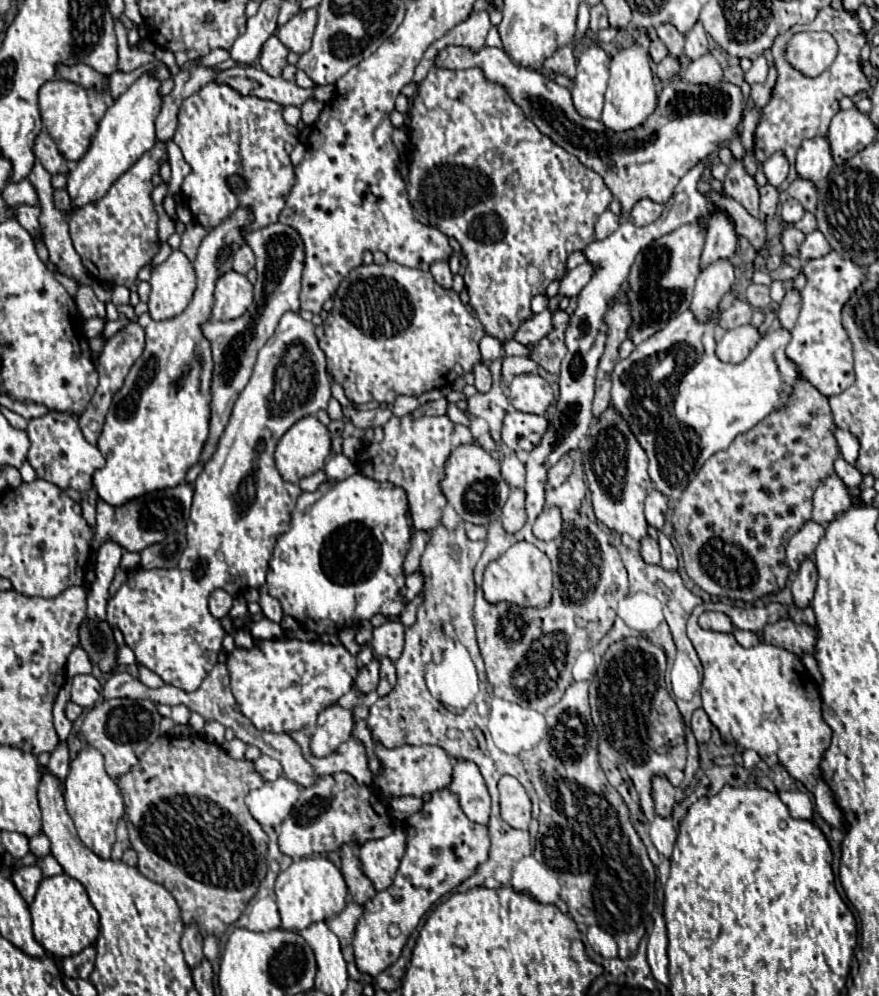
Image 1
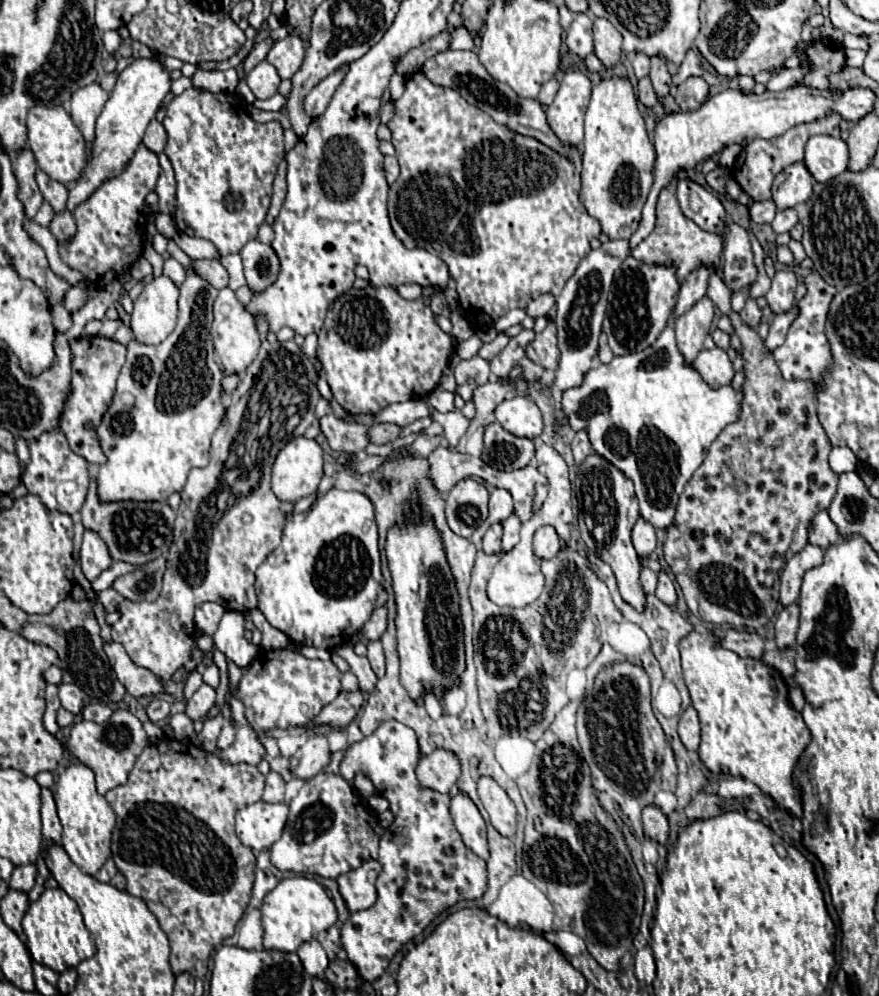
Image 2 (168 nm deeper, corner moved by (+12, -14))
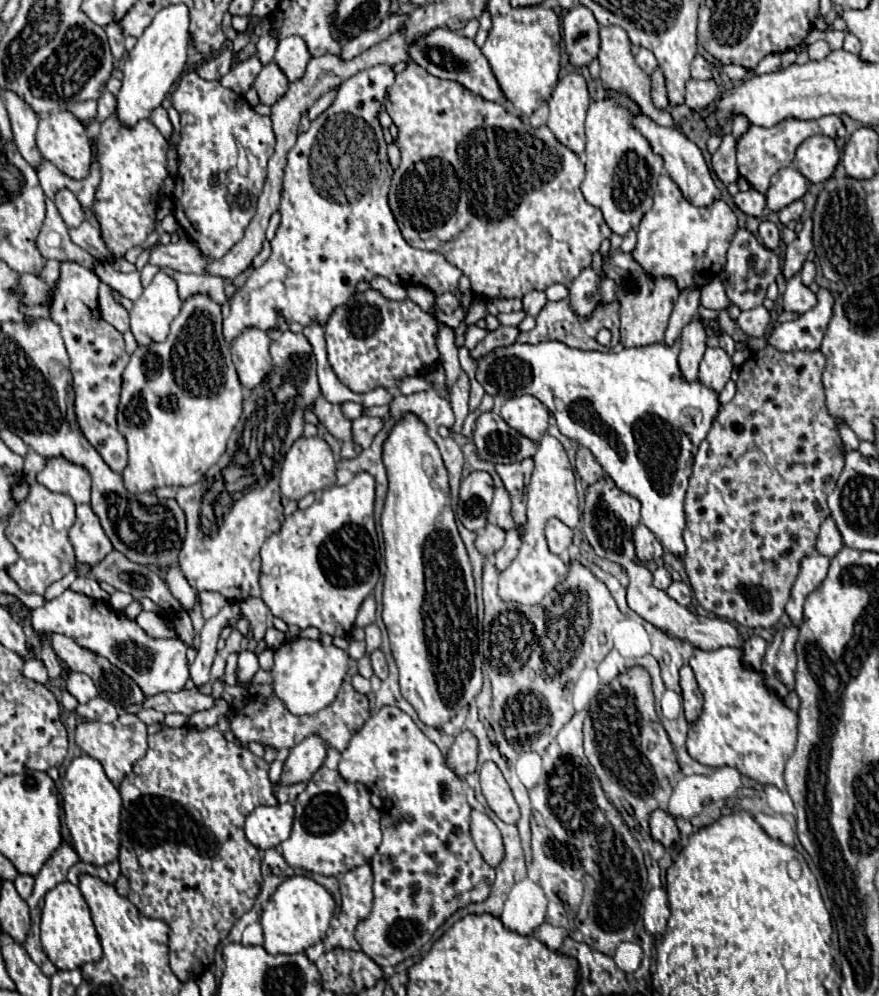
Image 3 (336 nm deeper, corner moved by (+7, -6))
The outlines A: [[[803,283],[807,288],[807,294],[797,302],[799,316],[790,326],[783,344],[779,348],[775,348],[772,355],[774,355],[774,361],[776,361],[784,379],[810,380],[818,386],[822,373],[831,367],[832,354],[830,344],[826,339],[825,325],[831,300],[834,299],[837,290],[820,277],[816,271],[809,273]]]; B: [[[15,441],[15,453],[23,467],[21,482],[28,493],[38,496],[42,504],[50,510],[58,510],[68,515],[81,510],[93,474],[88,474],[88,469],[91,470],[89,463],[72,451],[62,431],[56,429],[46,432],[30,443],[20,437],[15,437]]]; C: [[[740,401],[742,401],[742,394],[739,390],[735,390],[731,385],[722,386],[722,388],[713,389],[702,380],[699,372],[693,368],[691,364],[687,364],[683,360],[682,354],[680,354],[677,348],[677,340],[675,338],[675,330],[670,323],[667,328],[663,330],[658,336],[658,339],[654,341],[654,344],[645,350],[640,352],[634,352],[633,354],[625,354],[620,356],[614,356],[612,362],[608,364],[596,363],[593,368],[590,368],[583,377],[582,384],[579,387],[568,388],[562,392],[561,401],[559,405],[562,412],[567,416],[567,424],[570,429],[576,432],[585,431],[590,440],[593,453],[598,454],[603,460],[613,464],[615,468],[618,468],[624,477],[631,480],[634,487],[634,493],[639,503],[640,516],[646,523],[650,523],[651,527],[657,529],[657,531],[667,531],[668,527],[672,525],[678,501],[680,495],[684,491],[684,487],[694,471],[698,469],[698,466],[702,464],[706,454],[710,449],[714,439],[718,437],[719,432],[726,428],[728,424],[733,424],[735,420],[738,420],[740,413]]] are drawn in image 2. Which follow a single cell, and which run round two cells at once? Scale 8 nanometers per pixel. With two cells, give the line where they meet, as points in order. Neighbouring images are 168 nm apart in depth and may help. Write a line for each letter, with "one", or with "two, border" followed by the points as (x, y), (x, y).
A: one
B: two, border (28, 443), (29, 460), (25, 467)
C: one

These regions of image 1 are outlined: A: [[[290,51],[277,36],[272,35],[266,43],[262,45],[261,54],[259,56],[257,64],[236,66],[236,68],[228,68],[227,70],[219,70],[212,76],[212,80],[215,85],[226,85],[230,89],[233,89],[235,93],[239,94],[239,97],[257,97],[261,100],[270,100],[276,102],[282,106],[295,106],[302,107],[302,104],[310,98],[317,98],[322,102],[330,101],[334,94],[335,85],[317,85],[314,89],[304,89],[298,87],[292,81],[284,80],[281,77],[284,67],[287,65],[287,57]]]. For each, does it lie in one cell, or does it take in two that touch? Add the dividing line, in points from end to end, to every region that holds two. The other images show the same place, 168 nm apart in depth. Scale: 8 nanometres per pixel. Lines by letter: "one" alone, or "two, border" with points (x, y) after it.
A: two, border (257, 65), (271, 75), (280, 77)

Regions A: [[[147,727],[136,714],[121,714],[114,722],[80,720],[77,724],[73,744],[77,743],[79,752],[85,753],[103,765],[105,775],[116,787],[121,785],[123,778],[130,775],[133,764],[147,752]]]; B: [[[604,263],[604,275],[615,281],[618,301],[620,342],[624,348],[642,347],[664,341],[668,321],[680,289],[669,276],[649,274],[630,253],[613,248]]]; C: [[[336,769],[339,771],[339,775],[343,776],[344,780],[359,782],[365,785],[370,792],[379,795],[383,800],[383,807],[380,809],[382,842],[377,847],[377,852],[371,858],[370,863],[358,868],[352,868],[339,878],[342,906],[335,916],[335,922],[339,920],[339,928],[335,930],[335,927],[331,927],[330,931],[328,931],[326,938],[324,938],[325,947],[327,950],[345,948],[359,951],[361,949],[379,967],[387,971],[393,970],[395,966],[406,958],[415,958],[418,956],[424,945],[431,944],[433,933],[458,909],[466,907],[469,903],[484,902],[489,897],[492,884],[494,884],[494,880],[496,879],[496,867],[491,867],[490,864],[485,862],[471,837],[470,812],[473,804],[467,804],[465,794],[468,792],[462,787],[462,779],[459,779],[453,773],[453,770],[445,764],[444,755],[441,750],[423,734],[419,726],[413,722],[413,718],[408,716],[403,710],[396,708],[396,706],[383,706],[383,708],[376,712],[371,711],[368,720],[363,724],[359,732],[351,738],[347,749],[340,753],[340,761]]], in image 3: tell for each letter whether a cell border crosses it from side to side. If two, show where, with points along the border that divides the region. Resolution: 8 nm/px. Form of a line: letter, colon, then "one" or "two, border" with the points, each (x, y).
A: one
B: one
C: two, border (370, 863), (373, 875), (370, 912), (353, 930), (354, 939), (360, 948)

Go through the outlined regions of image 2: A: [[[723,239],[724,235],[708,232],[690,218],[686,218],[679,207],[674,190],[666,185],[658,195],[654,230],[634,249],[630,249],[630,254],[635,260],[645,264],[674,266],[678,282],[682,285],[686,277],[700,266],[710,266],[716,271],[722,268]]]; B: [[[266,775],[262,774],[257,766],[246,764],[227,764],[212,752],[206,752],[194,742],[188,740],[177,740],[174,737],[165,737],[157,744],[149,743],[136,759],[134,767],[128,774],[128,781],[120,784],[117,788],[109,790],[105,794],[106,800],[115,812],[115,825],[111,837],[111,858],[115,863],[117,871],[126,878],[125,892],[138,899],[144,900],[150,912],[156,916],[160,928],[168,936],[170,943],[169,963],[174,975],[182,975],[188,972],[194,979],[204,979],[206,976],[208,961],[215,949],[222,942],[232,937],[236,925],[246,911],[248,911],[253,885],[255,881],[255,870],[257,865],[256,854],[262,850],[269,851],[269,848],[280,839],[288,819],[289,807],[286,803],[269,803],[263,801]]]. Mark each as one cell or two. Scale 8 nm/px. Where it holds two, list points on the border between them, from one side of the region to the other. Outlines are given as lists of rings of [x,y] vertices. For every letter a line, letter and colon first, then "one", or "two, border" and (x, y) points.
A: one
B: two, border (262, 801), (249, 802), (234, 815), (235, 835), (255, 854)

